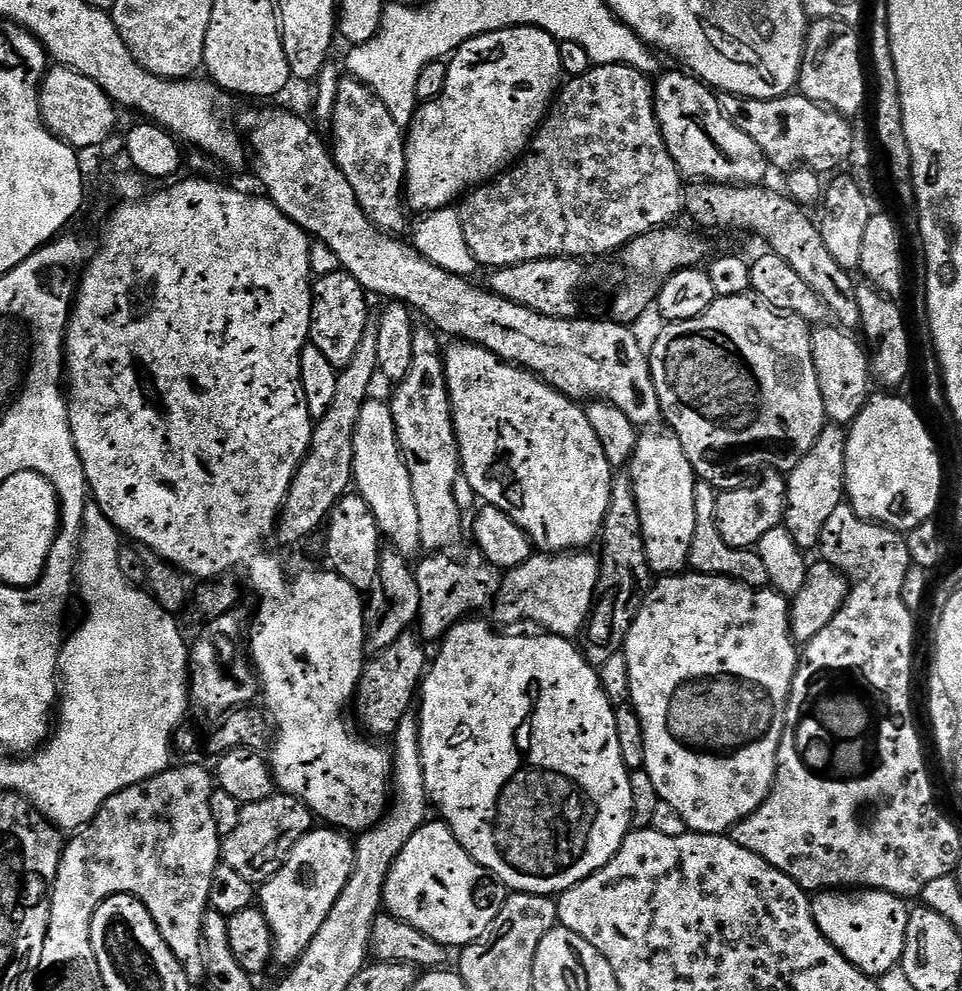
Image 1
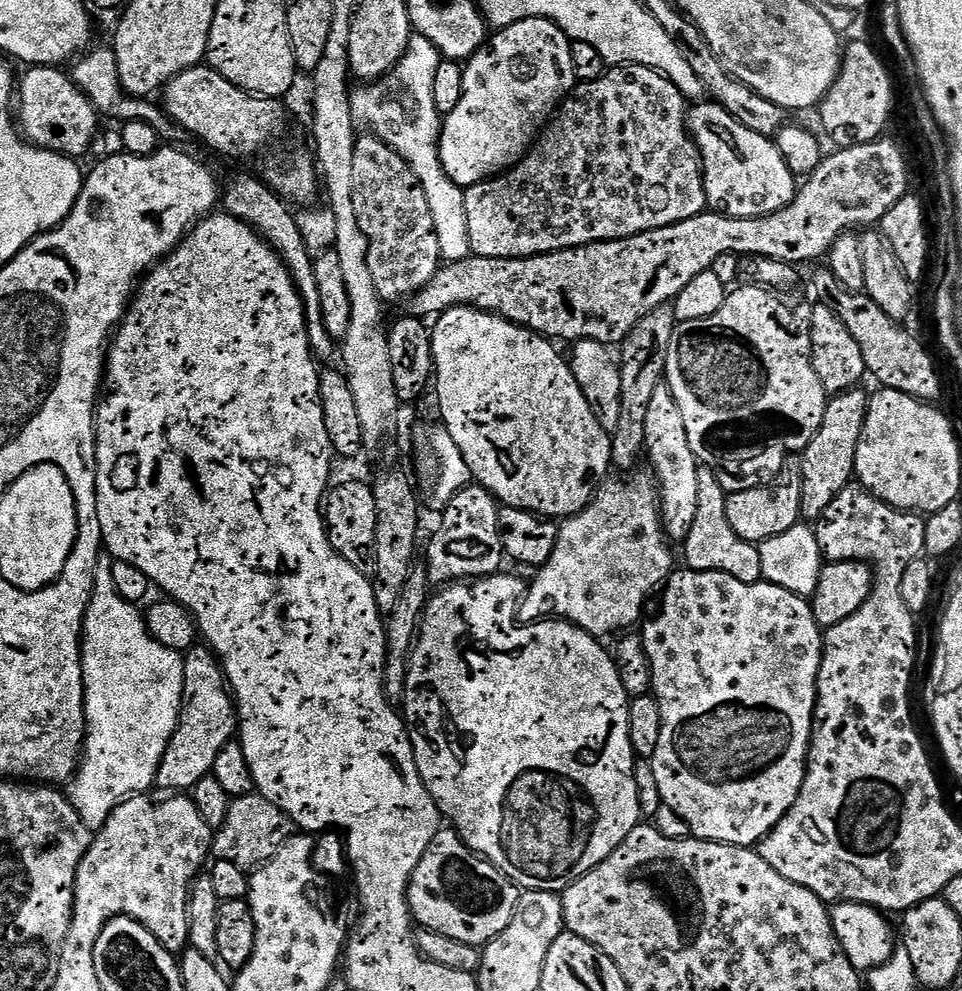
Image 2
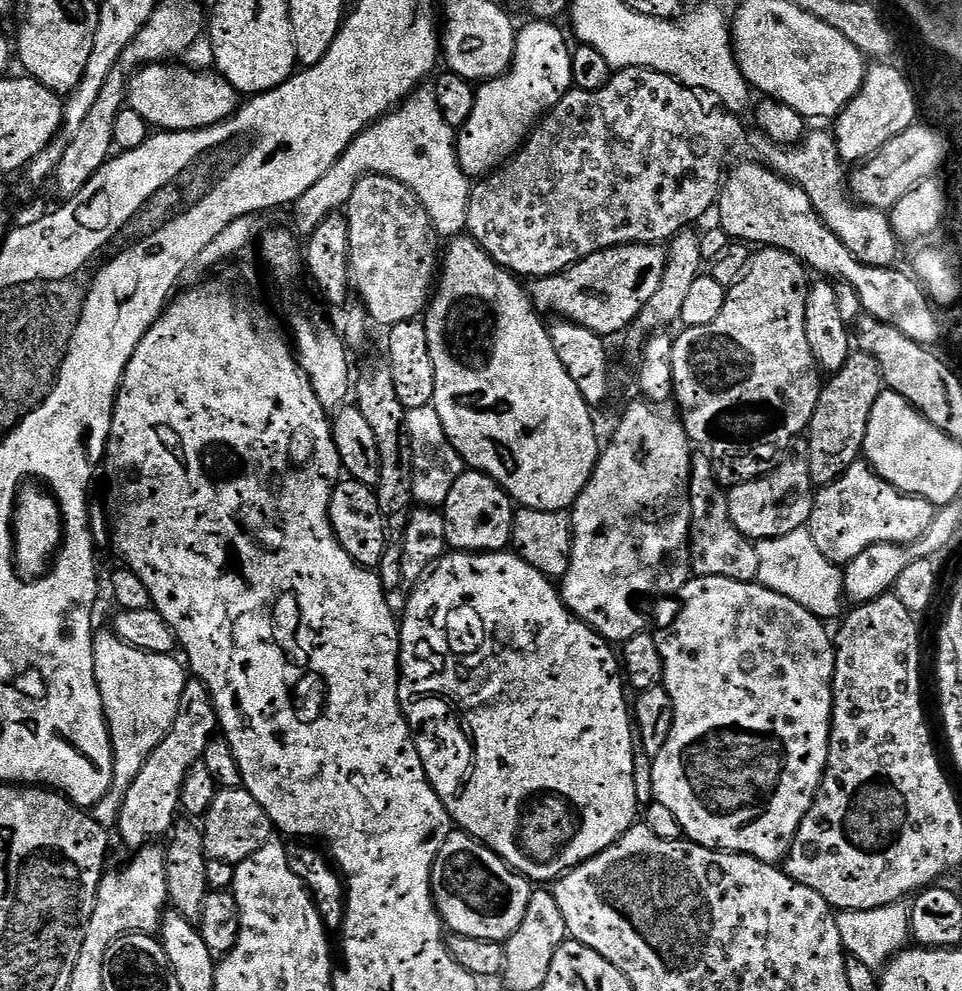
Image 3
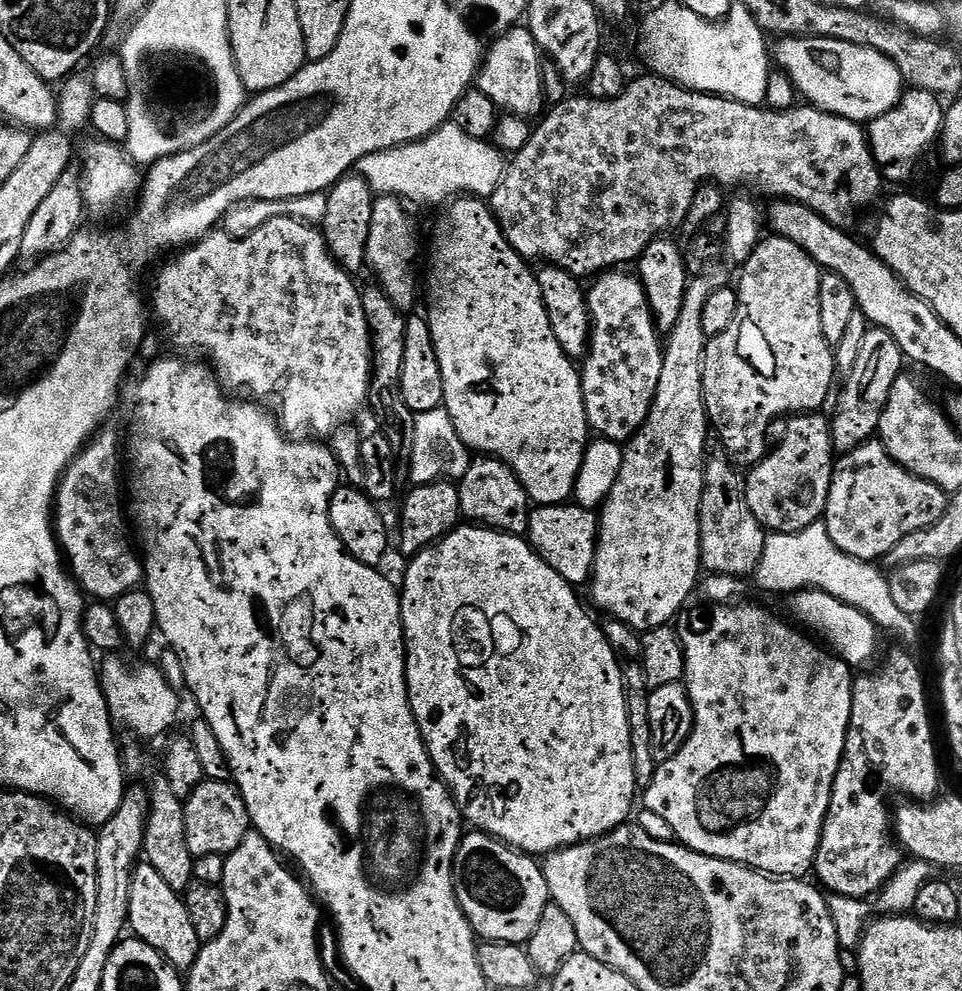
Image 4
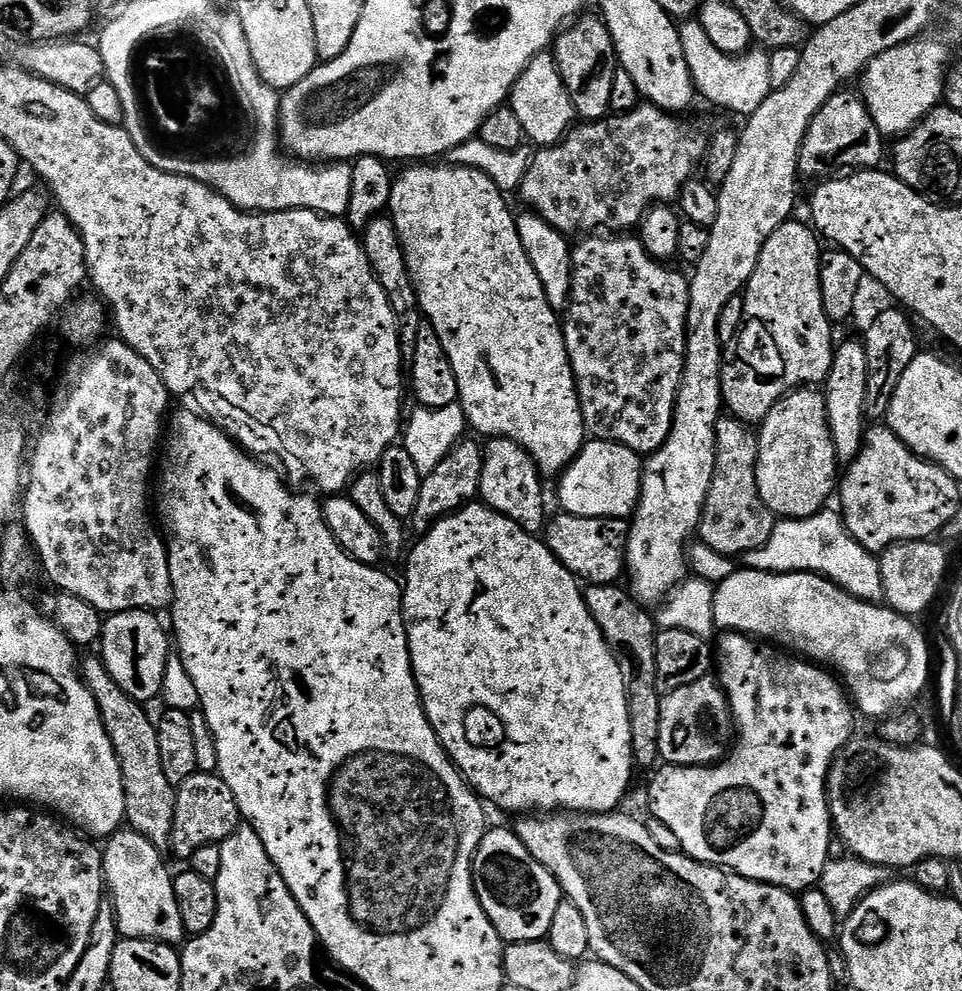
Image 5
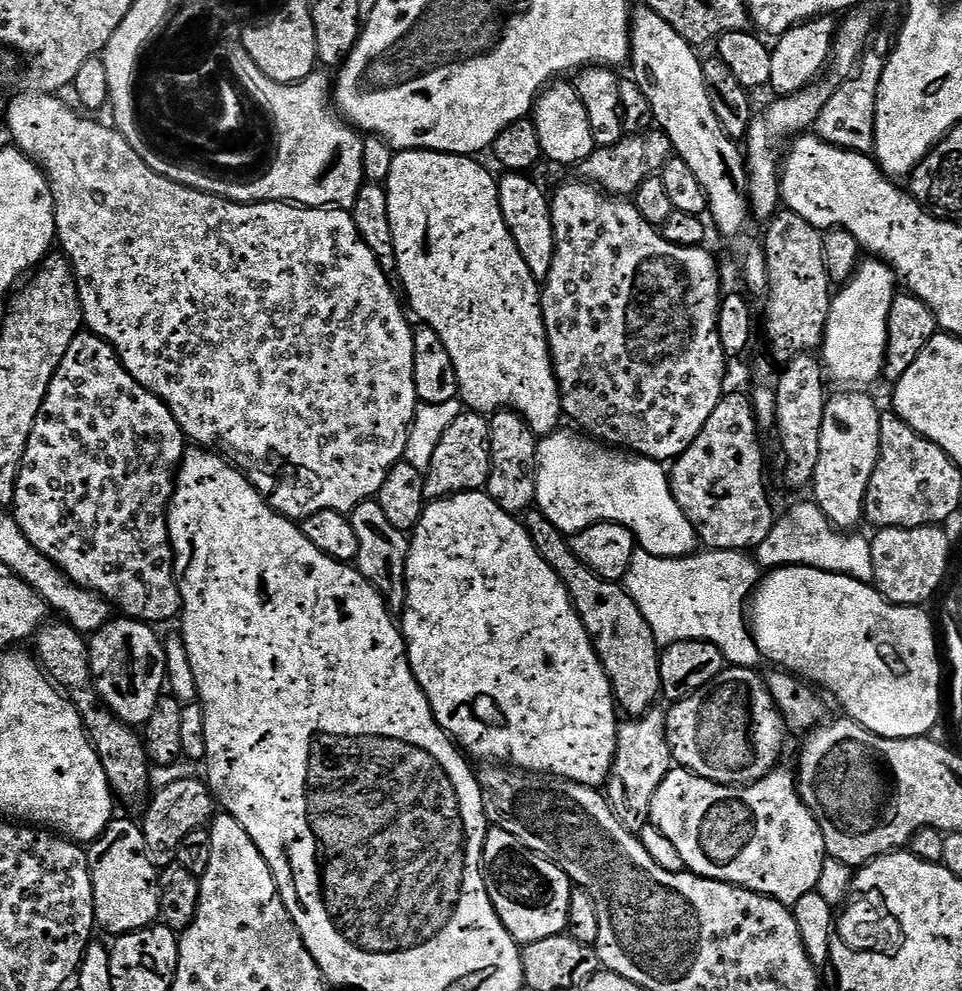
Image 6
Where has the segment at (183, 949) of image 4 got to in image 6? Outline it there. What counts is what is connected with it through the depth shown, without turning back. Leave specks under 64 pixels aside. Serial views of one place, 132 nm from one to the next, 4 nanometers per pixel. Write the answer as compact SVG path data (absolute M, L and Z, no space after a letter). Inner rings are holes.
M113 819L108 829L87 849L90 878L94 886L94 914L99 931L109 932L112 938L125 936L127 932L137 932L151 928L160 920L160 873L152 857L147 853L143 827L132 820Z

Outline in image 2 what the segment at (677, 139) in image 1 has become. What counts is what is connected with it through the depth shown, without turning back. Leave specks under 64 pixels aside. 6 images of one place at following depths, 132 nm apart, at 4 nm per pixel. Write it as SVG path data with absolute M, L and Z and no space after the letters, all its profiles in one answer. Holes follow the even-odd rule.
M696 102L689 107L687 122L704 165L707 207L721 216L758 218L790 206L798 180L777 150L775 139L754 134L754 130L742 126L721 104L704 103Z

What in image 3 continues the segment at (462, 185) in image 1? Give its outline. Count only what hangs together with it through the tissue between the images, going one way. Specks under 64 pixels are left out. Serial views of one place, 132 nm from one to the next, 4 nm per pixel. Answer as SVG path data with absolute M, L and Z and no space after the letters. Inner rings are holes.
M539 18L517 33L512 66L496 80L485 80L476 88L474 111L459 129L457 152L470 178L484 178L508 163L524 147L532 129L551 112L562 97L571 92L572 48L559 23Z

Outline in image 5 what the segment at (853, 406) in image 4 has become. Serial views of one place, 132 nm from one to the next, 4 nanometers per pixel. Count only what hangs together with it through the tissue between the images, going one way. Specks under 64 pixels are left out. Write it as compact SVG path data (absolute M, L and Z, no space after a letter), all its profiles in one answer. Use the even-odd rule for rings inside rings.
M888 308L885 312L878 313L873 318L872 325L865 330L864 336L862 335L862 343L868 359L864 415L872 422L880 422L887 417L888 407L894 398L894 390L902 374L906 374L906 366L910 366L910 362L918 355L916 332L911 324L913 321L907 311L896 308Z

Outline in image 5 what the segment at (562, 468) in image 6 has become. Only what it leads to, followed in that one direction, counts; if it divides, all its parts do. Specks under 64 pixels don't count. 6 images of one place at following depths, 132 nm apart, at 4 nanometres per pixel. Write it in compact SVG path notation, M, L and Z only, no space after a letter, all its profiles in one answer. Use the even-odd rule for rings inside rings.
M589 439L576 459L564 469L560 480L560 508L575 516L628 518L640 501L642 460L637 453L608 440Z

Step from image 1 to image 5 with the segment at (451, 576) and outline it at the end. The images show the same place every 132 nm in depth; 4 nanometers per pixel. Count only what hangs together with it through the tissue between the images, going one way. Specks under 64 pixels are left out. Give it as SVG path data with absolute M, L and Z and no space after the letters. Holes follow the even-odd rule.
M492 438L487 441L480 475L479 499L498 514L510 518L525 532L536 534L545 527L544 484L542 473L524 448L513 440ZM488 444L488 448L487 448Z

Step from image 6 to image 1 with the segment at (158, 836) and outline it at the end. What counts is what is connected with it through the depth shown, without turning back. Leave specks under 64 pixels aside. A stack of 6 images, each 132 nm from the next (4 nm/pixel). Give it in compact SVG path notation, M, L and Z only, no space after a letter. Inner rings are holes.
M273 794L262 802L243 805L238 818L238 826L234 826L234 830L223 837L223 863L228 864L230 870L238 870L238 874L242 874L242 878L249 880L253 886L263 884L274 875L277 865L289 855L290 850L295 848L296 841L303 839L305 833L309 831L308 820L310 821L309 813L295 796Z

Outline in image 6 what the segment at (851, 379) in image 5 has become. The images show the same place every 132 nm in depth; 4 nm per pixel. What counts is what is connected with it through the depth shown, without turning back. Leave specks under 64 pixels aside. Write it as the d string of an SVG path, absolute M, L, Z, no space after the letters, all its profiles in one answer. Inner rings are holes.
M840 390L840 393L829 395L826 402L826 410L822 418L822 434L818 438L818 466L812 475L812 483L810 485L811 499L820 507L822 514L826 514L826 518L830 523L841 530L852 530L856 523L861 523L864 520L864 499L866 498L866 490L870 486L870 478L874 474L874 466L880 457L880 414L882 411L881 405L878 406L870 397L867 396L867 391L864 390Z

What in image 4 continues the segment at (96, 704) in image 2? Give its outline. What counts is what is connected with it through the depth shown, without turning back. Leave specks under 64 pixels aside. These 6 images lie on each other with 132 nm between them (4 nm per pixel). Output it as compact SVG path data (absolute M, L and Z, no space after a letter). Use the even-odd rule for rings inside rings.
M108 668L102 672L102 687L108 710L132 732L140 736L160 736L180 712L180 696L156 668Z

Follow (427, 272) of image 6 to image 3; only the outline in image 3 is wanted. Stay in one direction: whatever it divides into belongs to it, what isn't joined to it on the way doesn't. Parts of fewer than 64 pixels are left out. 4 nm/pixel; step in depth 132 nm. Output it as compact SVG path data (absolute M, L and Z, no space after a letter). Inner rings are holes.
M461 234L449 244L452 245L449 246L448 253L445 251L442 256L442 271L438 276L438 287L426 309L428 320L423 321L430 342L430 358L434 362L434 398L431 405L438 410L438 418L442 418L442 430L446 430L446 438L450 438L454 450L458 450L465 465L469 469L485 472L488 476L494 477L519 507L551 512L571 509L582 494L586 482L590 482L602 451L602 440L596 437L596 424L592 421L593 409L589 408L582 398L566 366L562 366L562 358L558 358L558 350L554 350L549 325L547 323L544 325L545 317L532 303L529 289L525 285L523 288L520 285L523 283L513 273L496 263L496 259L485 250L479 240L473 240L471 236Z

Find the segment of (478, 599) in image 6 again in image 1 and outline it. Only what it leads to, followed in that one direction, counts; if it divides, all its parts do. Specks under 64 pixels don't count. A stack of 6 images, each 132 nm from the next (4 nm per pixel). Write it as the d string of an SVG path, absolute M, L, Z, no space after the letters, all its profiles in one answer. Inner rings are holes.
M465 618L459 624L455 624L450 629L447 636L444 637L439 645L440 653L434 656L430 667L427 669L426 675L422 681L422 687L418 692L418 708L420 704L419 721L419 744L421 766L423 768L422 788L428 791L428 796L432 799L434 807L440 811L439 819L447 824L448 828L454 834L454 838L458 838L458 842L463 846L469 854L480 863L487 872L491 872L505 889L512 892L529 892L530 894L538 894L539 896L555 897L558 890L570 888L580 880L592 876L599 870L605 868L616 856L616 851L622 846L622 842L628 837L630 829L634 824L632 814L632 791L630 790L630 782L628 777L630 769L624 763L624 755L622 754L622 746L618 742L618 730L616 729L616 708L614 701L608 697L608 693L604 690L597 665L593 664L579 647L576 648L571 639L567 636L554 636L551 634L536 634L540 636L503 636L500 632L495 632L490 625L484 620L472 620L476 618Z

